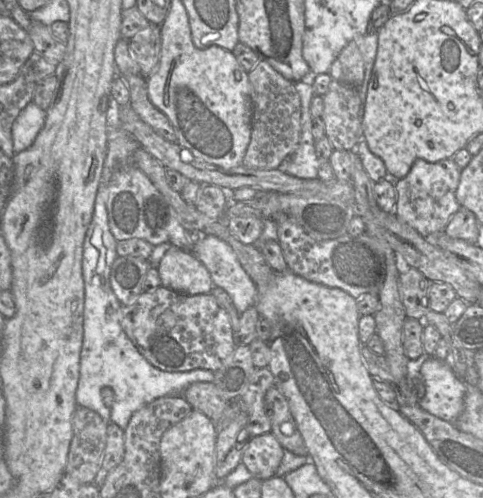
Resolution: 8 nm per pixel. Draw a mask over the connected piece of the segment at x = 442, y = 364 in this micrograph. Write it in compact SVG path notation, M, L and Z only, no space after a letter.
M427 357L420 368L425 394L419 405L430 414L454 422L464 408L465 382L457 377L446 360Z

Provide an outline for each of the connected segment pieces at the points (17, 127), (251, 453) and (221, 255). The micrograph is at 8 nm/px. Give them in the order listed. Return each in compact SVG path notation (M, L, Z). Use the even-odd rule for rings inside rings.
M30 102L15 119L12 126L12 140L15 153L29 148L43 128L46 111Z
M271 433L251 437L242 453L242 463L255 478L266 480L276 476L284 448Z
M207 235L191 248L190 253L209 270L214 286L229 294L240 314L255 305L258 288L227 242L214 235Z

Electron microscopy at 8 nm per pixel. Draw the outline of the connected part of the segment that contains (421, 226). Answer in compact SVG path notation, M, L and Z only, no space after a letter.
M452 158L436 163L417 159L408 174L395 184L397 193L395 215L424 238L431 239L445 232L449 220L461 207L456 198L460 173L461 169Z

